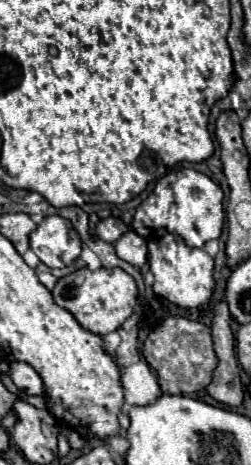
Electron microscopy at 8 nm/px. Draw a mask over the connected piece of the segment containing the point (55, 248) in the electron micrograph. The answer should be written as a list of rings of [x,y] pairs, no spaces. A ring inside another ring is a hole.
[[[58,215],[44,217],[30,233],[30,249],[48,267],[68,267],[82,251],[80,237],[66,219]]]

